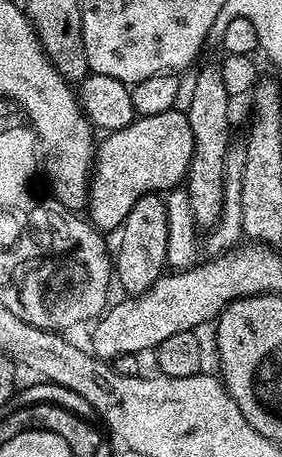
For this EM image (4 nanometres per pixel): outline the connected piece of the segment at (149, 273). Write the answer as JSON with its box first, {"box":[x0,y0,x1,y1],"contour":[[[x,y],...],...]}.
{"box":[113,194,168,296],"contour":[[[147,194],[133,205],[129,215],[123,221],[119,235],[121,241],[118,251],[115,251],[113,261],[113,271],[116,282],[125,289],[123,290],[128,296],[139,296],[161,277],[167,267],[167,247],[168,247],[168,213],[166,202],[158,194]]]}

